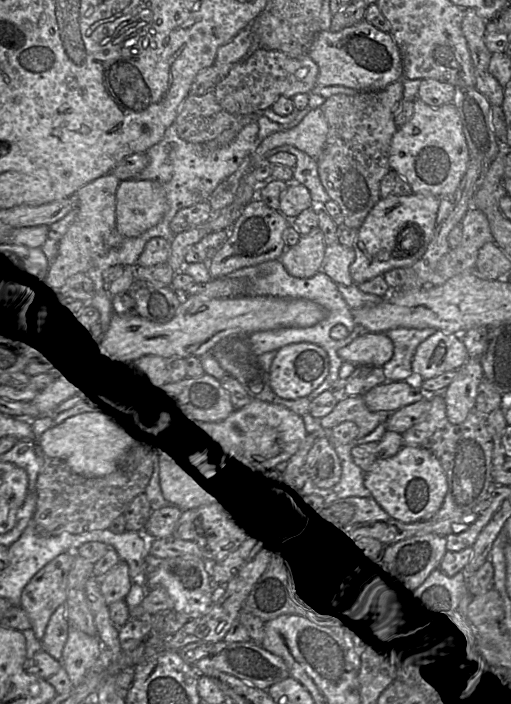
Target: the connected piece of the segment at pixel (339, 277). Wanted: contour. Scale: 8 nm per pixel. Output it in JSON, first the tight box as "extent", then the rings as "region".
{"extent":[322,243,355,286],"region":[[[340,243],[328,245],[325,250],[322,271],[336,284],[350,286],[354,284],[350,266],[355,257],[355,250],[352,247],[346,247]]]}

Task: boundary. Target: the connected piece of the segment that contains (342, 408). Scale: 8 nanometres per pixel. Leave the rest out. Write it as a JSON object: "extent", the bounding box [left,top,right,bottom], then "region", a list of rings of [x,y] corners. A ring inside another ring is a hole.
{"extent":[320,395,390,438],"region":[[[361,395],[340,396],[333,410],[320,419],[320,425],[331,430],[344,421],[352,421],[358,426],[358,438],[362,438],[379,424],[385,423],[390,414],[386,411],[370,411]]]}

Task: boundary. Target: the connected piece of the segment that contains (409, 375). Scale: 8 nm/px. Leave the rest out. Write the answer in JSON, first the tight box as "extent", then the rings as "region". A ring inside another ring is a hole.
{"extent":[383,328,435,381],"region":[[[393,328],[386,332],[394,346],[392,358],[383,366],[387,381],[415,379],[412,371],[415,351],[435,331],[433,328]]]}

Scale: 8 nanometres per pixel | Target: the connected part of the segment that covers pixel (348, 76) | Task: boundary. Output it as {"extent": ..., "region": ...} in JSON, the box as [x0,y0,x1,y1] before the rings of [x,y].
{"extent":[308,19,404,91],"region":[[[365,19],[339,31],[320,31],[308,55],[319,66],[318,86],[345,86],[358,91],[376,91],[404,79],[400,51],[393,36]]]}

